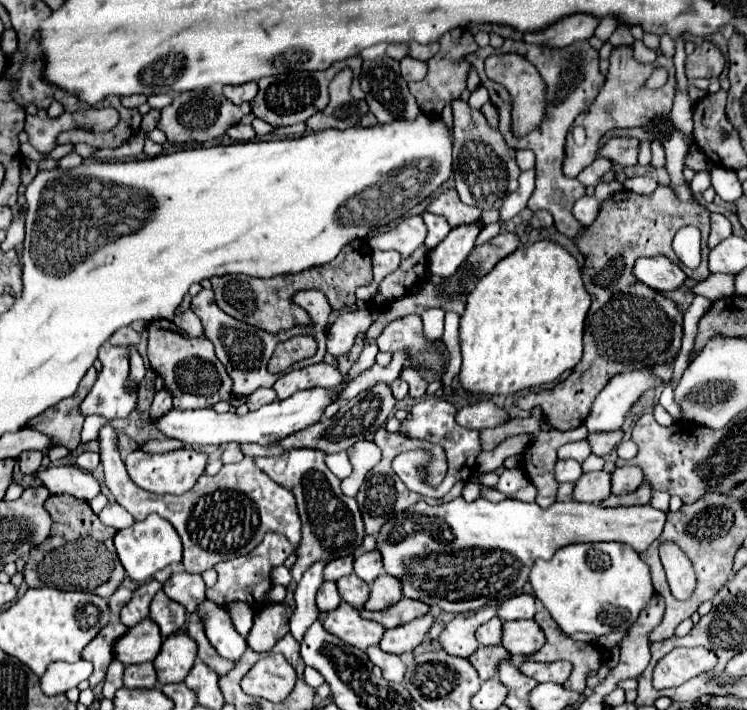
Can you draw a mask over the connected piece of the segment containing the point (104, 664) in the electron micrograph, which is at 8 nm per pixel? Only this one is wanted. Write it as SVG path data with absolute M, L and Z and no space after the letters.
M113 620L81 652L81 658L89 660L93 664L93 674L89 676L91 686L97 686L99 682L103 682L105 668L109 668L109 664L113 660L113 646L125 632L127 632L127 628L119 620Z

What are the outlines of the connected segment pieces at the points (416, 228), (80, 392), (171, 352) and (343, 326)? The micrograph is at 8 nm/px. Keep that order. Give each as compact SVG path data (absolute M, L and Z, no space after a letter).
M411 216L385 234L369 236L367 242L375 250L397 250L403 258L407 258L417 246L421 246L425 236L427 236L427 228L423 224L423 218Z
M92 366L81 380L77 392L69 396L69 400L61 400L61 404L55 404L53 408L49 408L49 412L35 416L29 422L29 428L35 426L51 440L57 440L57 446L67 446L69 450L75 450L79 446L79 434L85 420L79 412L79 404L93 387L97 376L98 372Z
M169 320L151 322L147 358L155 374L165 378L165 386L173 396L173 408L181 408L181 410L211 408L217 402L231 398L233 382L225 372L223 364L217 360L213 344L205 336L199 336L199 338L189 336Z
M367 308L339 314L327 330L327 352L333 354L335 358L347 354L355 342L355 336L359 332L365 332L375 318L377 318L377 312Z

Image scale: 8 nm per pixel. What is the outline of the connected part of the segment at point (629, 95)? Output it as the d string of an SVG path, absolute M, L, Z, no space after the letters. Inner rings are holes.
M613 48L611 66L607 72L607 82L593 100L593 104L575 118L569 134L567 134L567 146L565 146L565 160L563 160L563 174L569 178L575 178L583 168L587 168L599 152L599 142L605 132L613 128L633 128L641 124L649 124L657 114L667 116L673 106L675 98L675 68L673 68L673 58L659 56L655 62L667 62L669 70L669 80L661 90L647 90L645 82L649 74L653 72L655 64L641 64L633 58L633 48ZM643 116L643 120L641 120ZM575 130L583 132L583 140L575 140Z

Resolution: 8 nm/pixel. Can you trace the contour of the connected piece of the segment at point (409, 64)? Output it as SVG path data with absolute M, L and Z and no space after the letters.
M405 56L401 60L401 76L411 82L411 80L423 80L427 74L427 64L421 60L415 60L411 56Z

